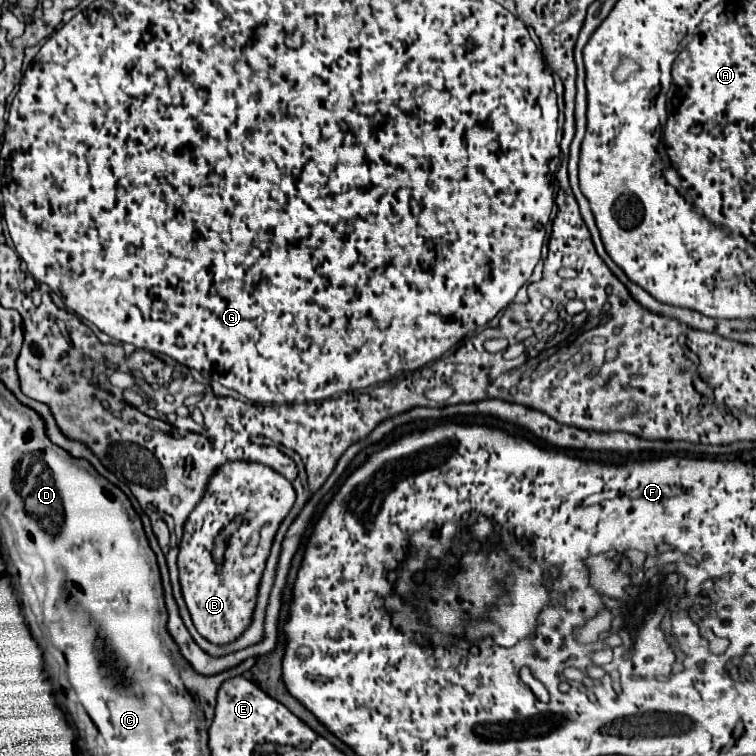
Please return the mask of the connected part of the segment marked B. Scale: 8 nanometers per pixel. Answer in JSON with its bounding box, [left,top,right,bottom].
[178,462,294,644]

